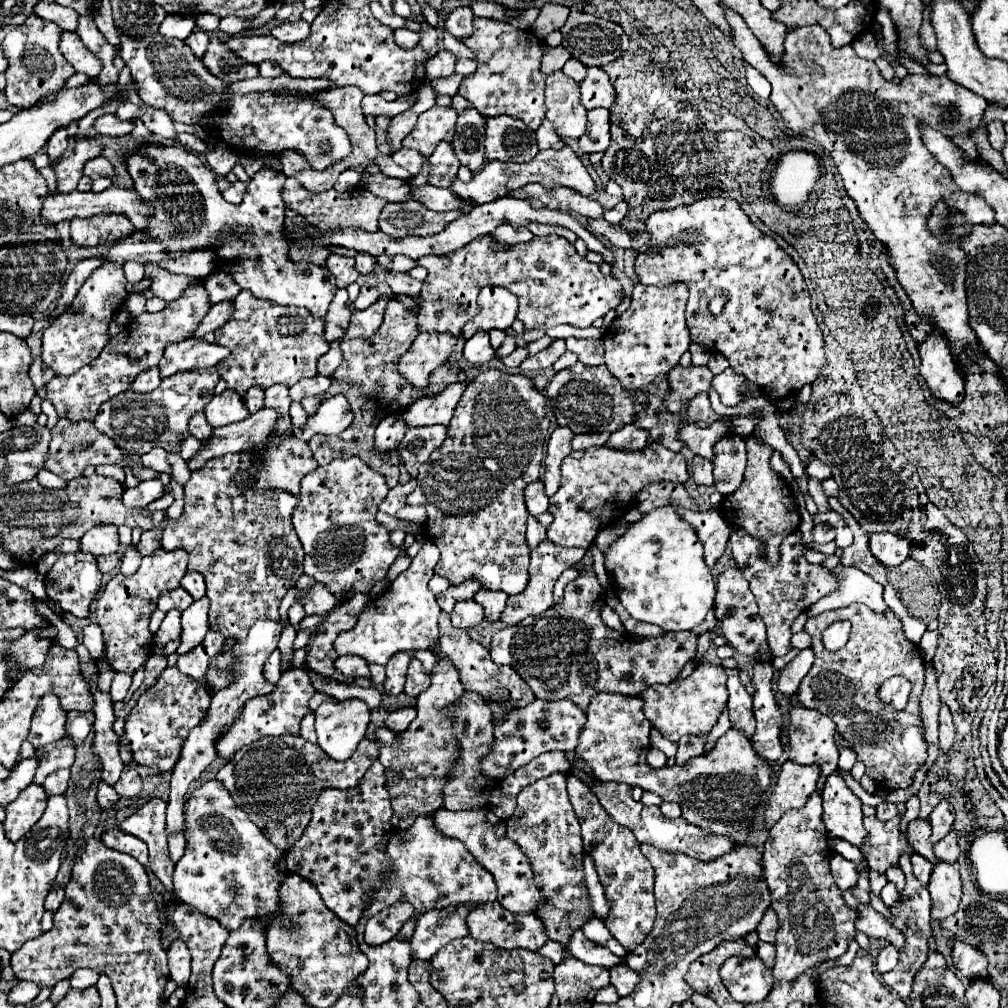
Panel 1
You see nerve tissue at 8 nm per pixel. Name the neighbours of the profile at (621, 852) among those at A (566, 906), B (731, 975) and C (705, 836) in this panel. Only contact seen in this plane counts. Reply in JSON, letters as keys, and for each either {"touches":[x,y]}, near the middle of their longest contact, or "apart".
{"A":{"touches":[574,814]},"B":"apart","C":{"touches":[611,818]}}

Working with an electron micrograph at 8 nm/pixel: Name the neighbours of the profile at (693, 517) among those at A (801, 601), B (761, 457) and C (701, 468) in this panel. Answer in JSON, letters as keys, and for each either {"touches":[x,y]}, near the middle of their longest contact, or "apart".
{"A":{"touches":[729,538]},"B":{"touches":[725,519]},"C":"apart"}

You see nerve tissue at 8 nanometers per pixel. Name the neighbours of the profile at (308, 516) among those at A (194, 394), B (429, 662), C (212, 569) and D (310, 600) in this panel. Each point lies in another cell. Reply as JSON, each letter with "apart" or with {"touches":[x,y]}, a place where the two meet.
{"A":"apart","B":"apart","C":{"touches":[297,534]},"D":{"touches":[324,584]}}

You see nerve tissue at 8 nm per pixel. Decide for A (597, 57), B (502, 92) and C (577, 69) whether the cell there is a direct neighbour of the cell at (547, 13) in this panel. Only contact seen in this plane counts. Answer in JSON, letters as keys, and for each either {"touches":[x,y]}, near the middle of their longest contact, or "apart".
{"A":{"touches":[566,19]},"B":{"touches":[535,36]},"C":"apart"}

